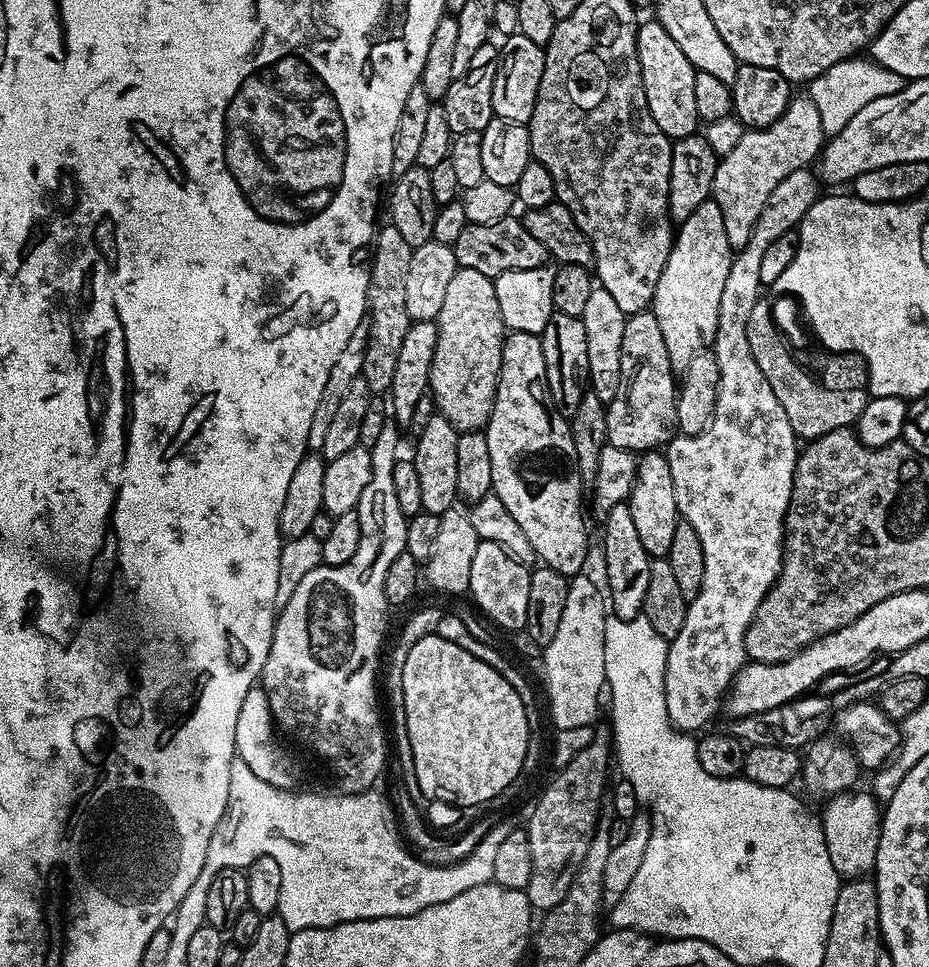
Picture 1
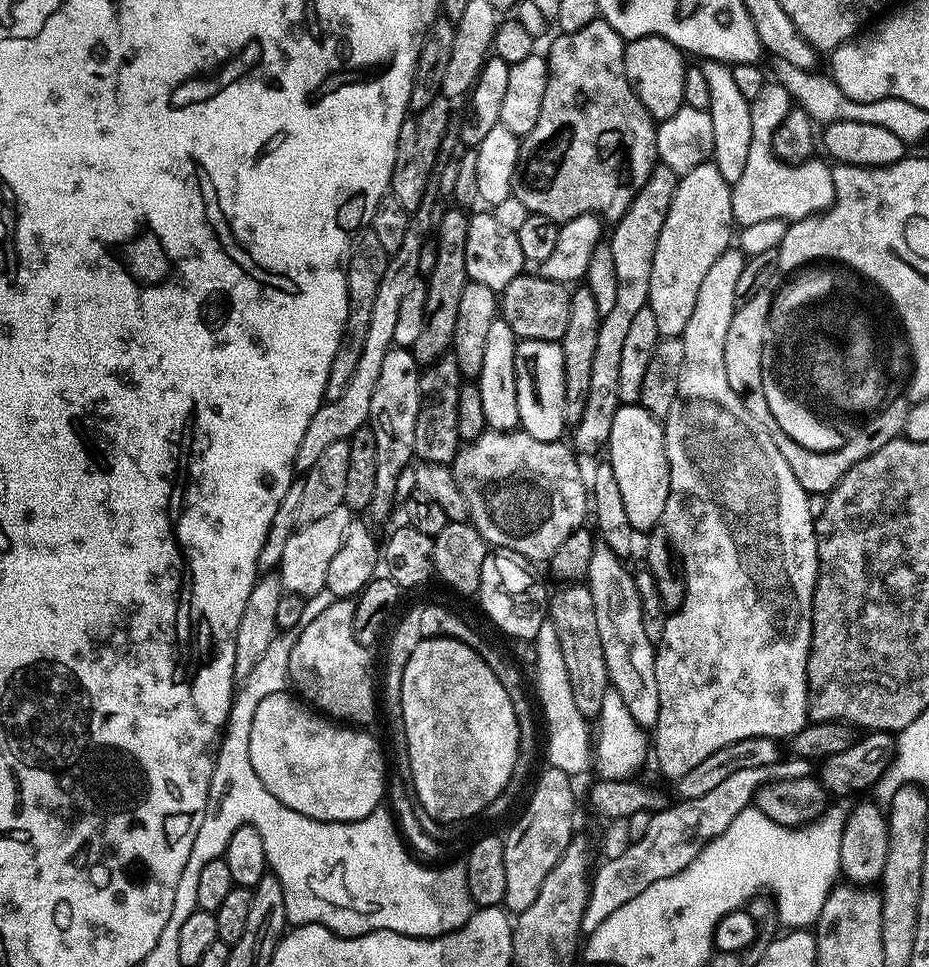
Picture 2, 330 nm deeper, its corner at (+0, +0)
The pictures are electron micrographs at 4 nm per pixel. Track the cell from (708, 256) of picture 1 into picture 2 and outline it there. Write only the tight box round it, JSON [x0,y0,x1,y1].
[648,162,734,337]

